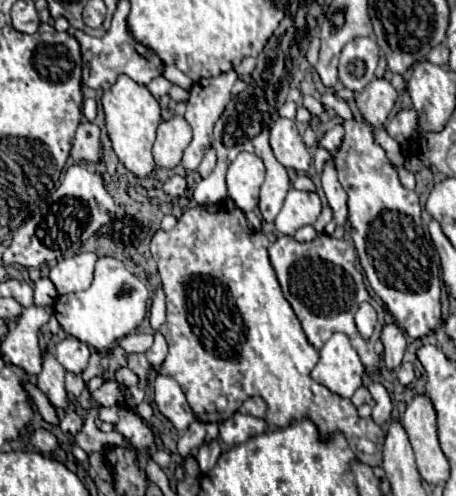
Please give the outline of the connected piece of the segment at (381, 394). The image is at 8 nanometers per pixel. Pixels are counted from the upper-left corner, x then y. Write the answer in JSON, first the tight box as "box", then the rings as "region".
{"box":[369,383,393,425],"region":[[[371,383],[371,385],[369,385],[369,391],[371,391],[371,395],[373,395],[375,403],[377,403],[377,405],[373,407],[373,413],[371,413],[373,421],[375,421],[377,425],[389,423],[393,405],[391,405],[391,397],[389,397],[387,389],[385,389],[381,383]]]}

